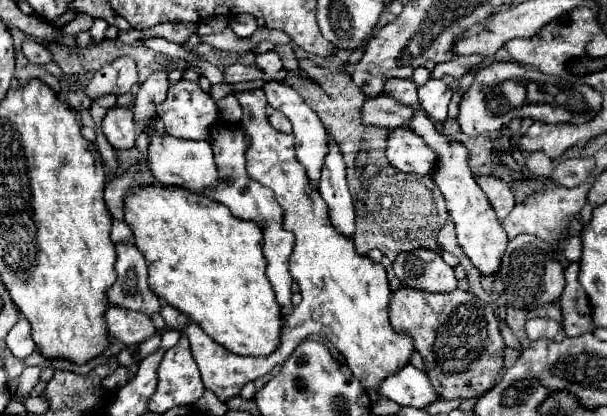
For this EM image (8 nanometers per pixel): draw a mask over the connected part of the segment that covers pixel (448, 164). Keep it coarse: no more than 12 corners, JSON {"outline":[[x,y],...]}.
{"outline":[[413,80],[383,94],[415,108],[411,130],[437,154],[459,246],[495,274],[509,238],[469,168],[469,150],[435,128]]}

